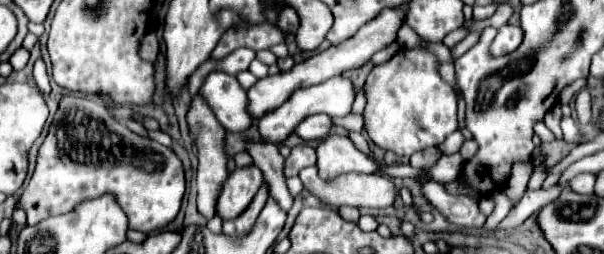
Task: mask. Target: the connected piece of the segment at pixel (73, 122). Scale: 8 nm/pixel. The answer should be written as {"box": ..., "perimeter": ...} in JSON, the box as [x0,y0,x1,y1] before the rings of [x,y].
{"box":[17,94,185,234],"perimeter":[[[65,94],[49,126],[49,134],[39,148],[31,182],[17,200],[17,208],[25,210],[27,226],[35,226],[37,222],[49,218],[51,214],[67,214],[69,210],[73,210],[73,206],[89,198],[99,198],[101,194],[115,196],[117,204],[127,214],[131,230],[139,230],[147,234],[157,228],[163,228],[169,222],[173,222],[173,218],[177,216],[185,194],[185,174],[181,160],[173,150],[161,146],[159,142],[131,132],[125,124],[115,120],[109,108],[95,102],[93,98],[87,98],[83,94],[81,96]]]}

